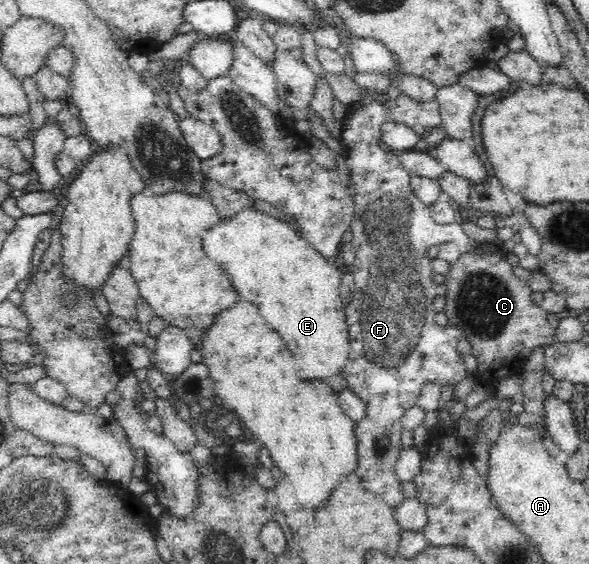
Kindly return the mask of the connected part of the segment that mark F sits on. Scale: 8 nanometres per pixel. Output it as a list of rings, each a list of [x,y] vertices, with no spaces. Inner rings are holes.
[[[366,89],[366,91],[370,93],[367,100],[347,105],[345,117],[342,119],[343,131],[339,140],[343,161],[352,172],[353,187],[356,188],[356,194],[353,195],[356,210],[350,226],[352,249],[356,252],[356,258],[351,266],[355,288],[350,300],[344,306],[352,350],[340,374],[347,379],[348,389],[365,402],[365,415],[356,427],[359,462],[356,471],[349,475],[349,481],[357,483],[357,486],[373,496],[378,496],[389,508],[396,509],[405,502],[405,493],[401,491],[402,481],[397,478],[394,469],[403,451],[401,433],[404,428],[401,417],[410,407],[417,406],[421,388],[427,382],[437,382],[441,387],[455,385],[468,374],[463,362],[464,357],[457,352],[456,346],[457,342],[464,337],[462,330],[449,325],[441,327],[435,321],[433,299],[437,297],[437,291],[431,277],[433,273],[427,249],[431,245],[438,246],[441,243],[454,242],[464,254],[473,251],[478,243],[465,235],[461,223],[457,220],[450,225],[437,223],[430,214],[428,206],[423,205],[414,194],[410,186],[412,175],[398,160],[397,152],[385,151],[379,146],[379,140],[382,140],[383,134],[381,126],[386,120],[404,123],[414,129],[420,137],[435,127],[441,127],[443,120],[440,116],[440,104],[436,99],[422,103],[420,100],[413,100],[401,94],[393,100],[388,93],[379,95],[373,90]],[[382,436],[389,438],[387,450],[380,449],[378,446]]]

